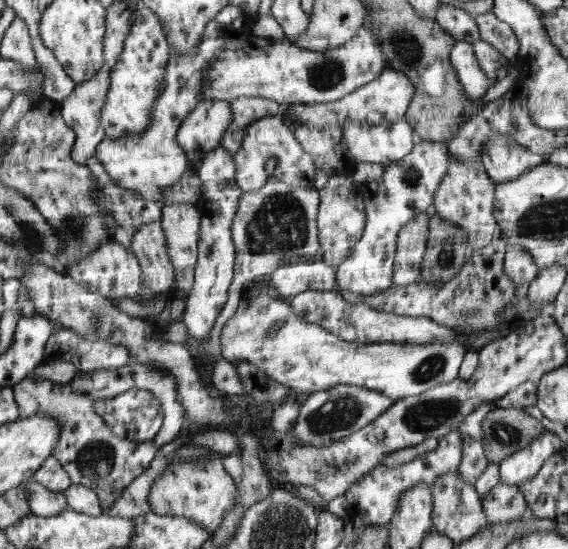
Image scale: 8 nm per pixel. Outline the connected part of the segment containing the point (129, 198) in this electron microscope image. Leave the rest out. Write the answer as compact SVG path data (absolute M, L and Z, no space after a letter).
M96 155L86 161L93 176L98 178L97 187L102 191L102 197L106 198L106 203L114 219L117 220L116 230L113 232L113 239L118 240L127 250L132 245L134 233L148 223L159 221L162 217L162 205L154 201L142 199L136 191L122 189L116 185L116 181L104 171Z

